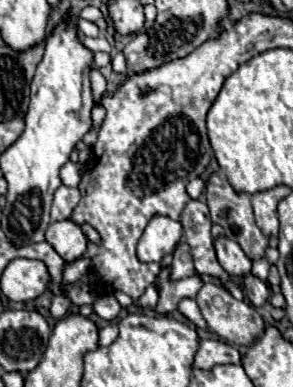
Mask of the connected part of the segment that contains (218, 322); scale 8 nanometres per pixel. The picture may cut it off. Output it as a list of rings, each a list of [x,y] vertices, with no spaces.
[[[204,283],[200,293],[196,295],[196,303],[202,311],[202,317],[208,323],[208,329],[214,331],[220,339],[224,339],[230,345],[250,345],[262,331],[264,331],[264,321],[256,313],[252,305],[246,305],[244,301],[236,301],[224,287],[214,285],[214,283]]]

